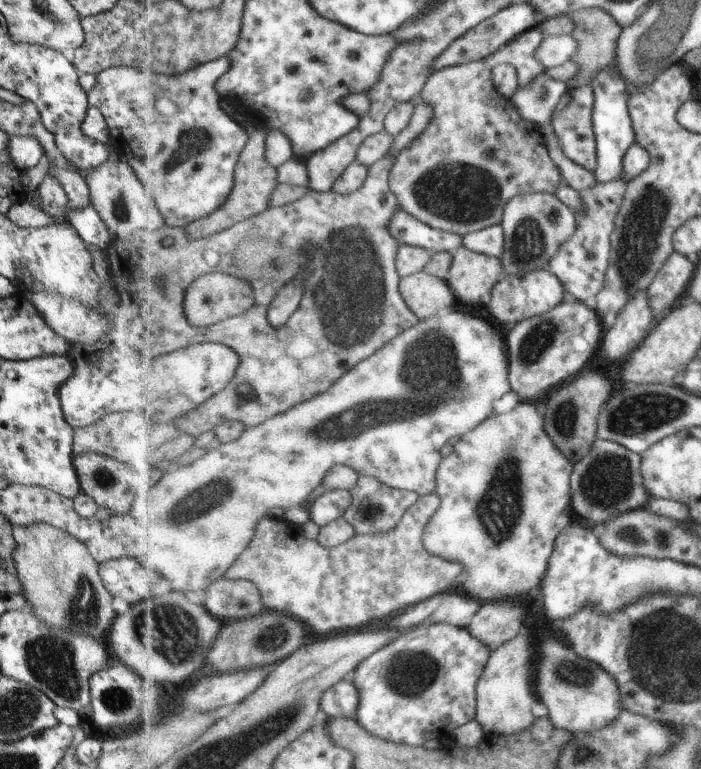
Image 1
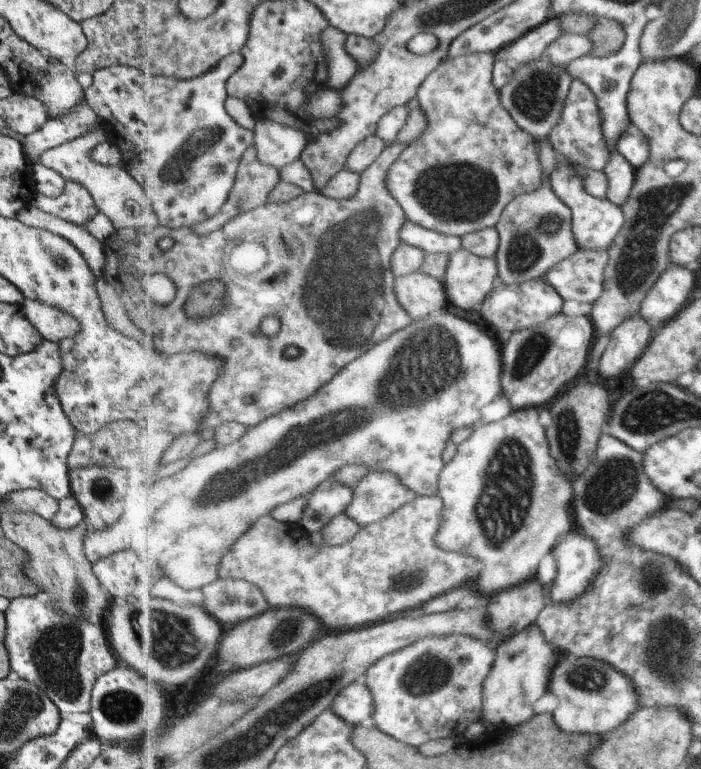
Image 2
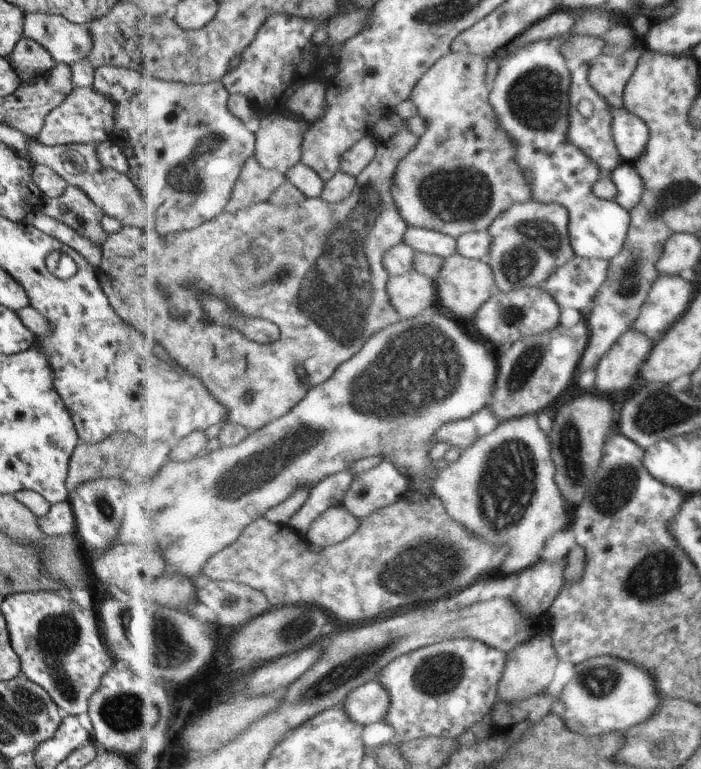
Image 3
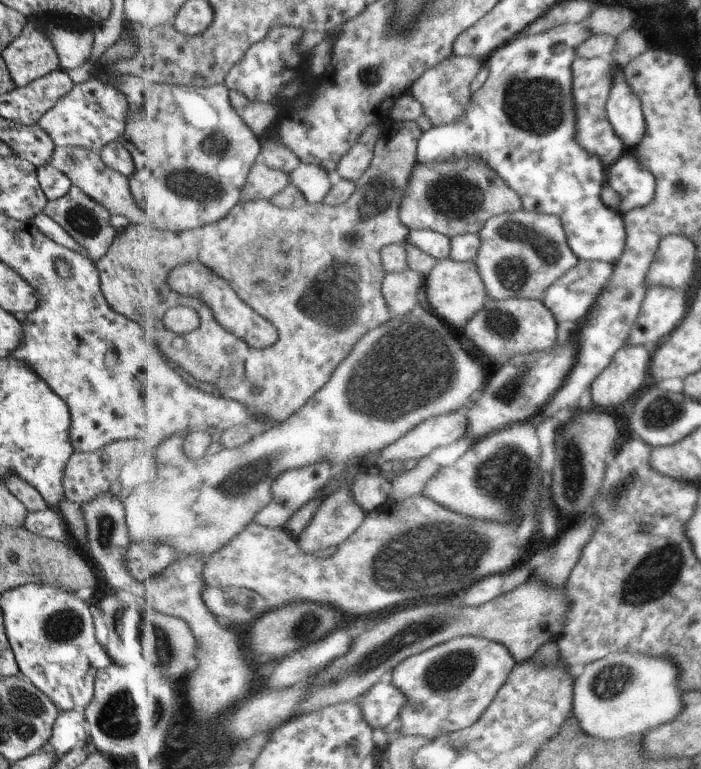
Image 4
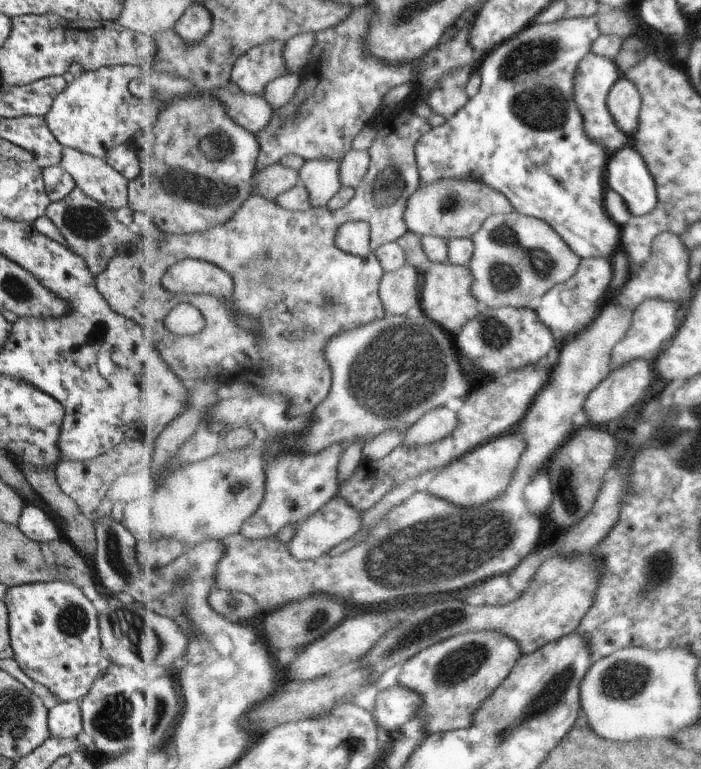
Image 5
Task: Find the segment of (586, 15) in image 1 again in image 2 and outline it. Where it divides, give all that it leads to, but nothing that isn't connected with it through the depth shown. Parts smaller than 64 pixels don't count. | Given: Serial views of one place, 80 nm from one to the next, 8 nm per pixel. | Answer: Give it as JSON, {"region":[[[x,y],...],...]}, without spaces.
{"region":[[[604,16],[596,18],[596,23],[587,36],[593,43],[592,54],[589,55],[604,59],[617,54],[626,41],[626,32],[622,24],[618,20]]]}

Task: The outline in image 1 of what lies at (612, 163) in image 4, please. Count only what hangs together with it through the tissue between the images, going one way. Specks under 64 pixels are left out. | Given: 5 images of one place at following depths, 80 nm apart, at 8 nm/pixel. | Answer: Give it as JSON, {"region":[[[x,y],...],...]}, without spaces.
{"region":[[[590,85],[578,86],[573,90],[569,90],[563,96],[561,105],[557,104],[553,120],[549,122],[553,128],[554,135],[558,138],[561,150],[571,160],[593,172],[598,165],[598,144],[593,118],[594,104],[595,96],[593,88]]]}

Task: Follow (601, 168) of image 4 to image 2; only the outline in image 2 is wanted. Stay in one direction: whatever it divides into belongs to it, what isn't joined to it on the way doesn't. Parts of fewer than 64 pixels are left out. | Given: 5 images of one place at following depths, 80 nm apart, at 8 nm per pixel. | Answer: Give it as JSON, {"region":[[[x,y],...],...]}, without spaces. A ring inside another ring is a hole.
{"region":[[[543,56],[533,64],[515,67],[513,80],[507,86],[499,88],[497,94],[503,108],[513,116],[517,126],[529,132],[538,146],[538,143],[544,139],[552,143],[553,126],[561,118],[573,81],[572,76],[563,67],[557,67],[547,56]],[[553,144],[551,147],[556,154],[556,163],[554,170],[548,176],[548,184],[556,192],[559,200],[562,200],[573,212],[574,233],[578,246],[584,249],[607,249],[610,252],[614,240],[618,238],[618,234],[626,224],[623,209],[608,198],[595,198],[590,192],[587,192],[581,178],[570,168],[575,164],[557,152]]]}

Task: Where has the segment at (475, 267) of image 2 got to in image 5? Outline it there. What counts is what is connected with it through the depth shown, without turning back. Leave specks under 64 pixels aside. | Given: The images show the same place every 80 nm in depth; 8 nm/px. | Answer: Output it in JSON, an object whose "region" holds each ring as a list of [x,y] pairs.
{"region":[[[451,262],[432,263],[424,275],[423,304],[427,316],[430,316],[444,329],[458,335],[470,320],[481,311],[481,302],[476,299],[472,289],[475,277],[471,267],[454,265]]]}

